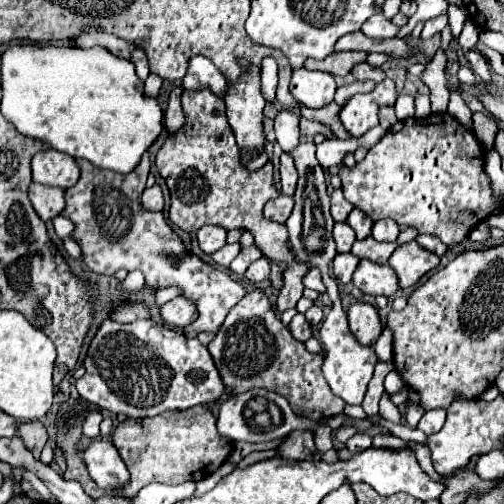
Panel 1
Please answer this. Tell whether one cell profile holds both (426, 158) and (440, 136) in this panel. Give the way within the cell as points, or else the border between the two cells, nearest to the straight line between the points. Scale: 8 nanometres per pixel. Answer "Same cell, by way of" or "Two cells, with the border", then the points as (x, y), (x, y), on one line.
Same cell, by way of (430, 159), (434, 153)

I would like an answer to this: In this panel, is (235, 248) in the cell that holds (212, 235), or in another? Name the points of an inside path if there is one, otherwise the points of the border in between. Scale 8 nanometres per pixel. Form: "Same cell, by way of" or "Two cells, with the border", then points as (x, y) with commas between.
Two cells, with the border (210, 255), (217, 252), (226, 244), (228, 244)

